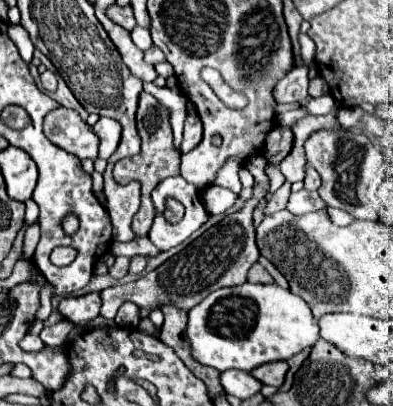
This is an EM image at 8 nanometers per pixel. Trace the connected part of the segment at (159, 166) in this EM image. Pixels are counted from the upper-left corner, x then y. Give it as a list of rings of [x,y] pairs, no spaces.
[[[142,91],[140,93],[140,103],[138,103],[138,113],[136,113],[136,123],[138,123],[138,133],[142,137],[142,153],[136,157],[124,158],[114,166],[114,179],[120,183],[130,183],[138,181],[142,187],[142,205],[138,213],[132,219],[132,231],[138,235],[148,235],[148,229],[156,217],[151,193],[152,189],[166,177],[178,175],[180,173],[180,153],[174,151],[172,147],[172,127],[170,127],[170,113],[166,111],[164,105],[160,105],[150,93]]]

